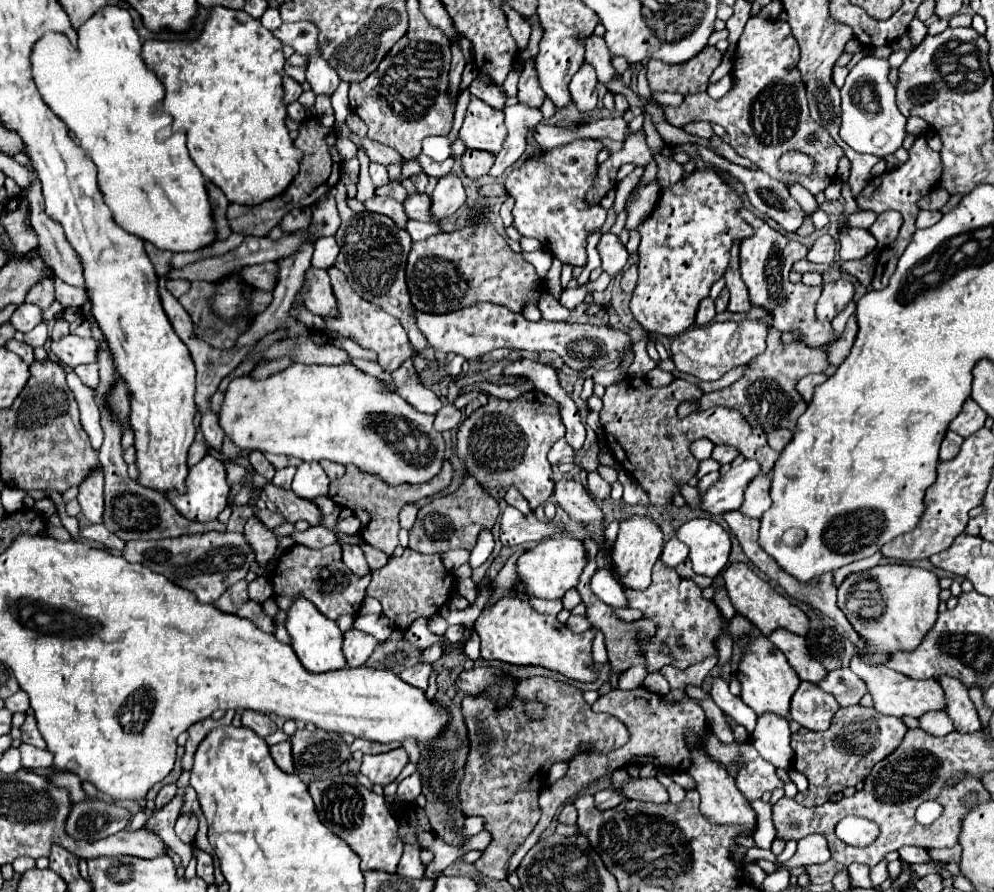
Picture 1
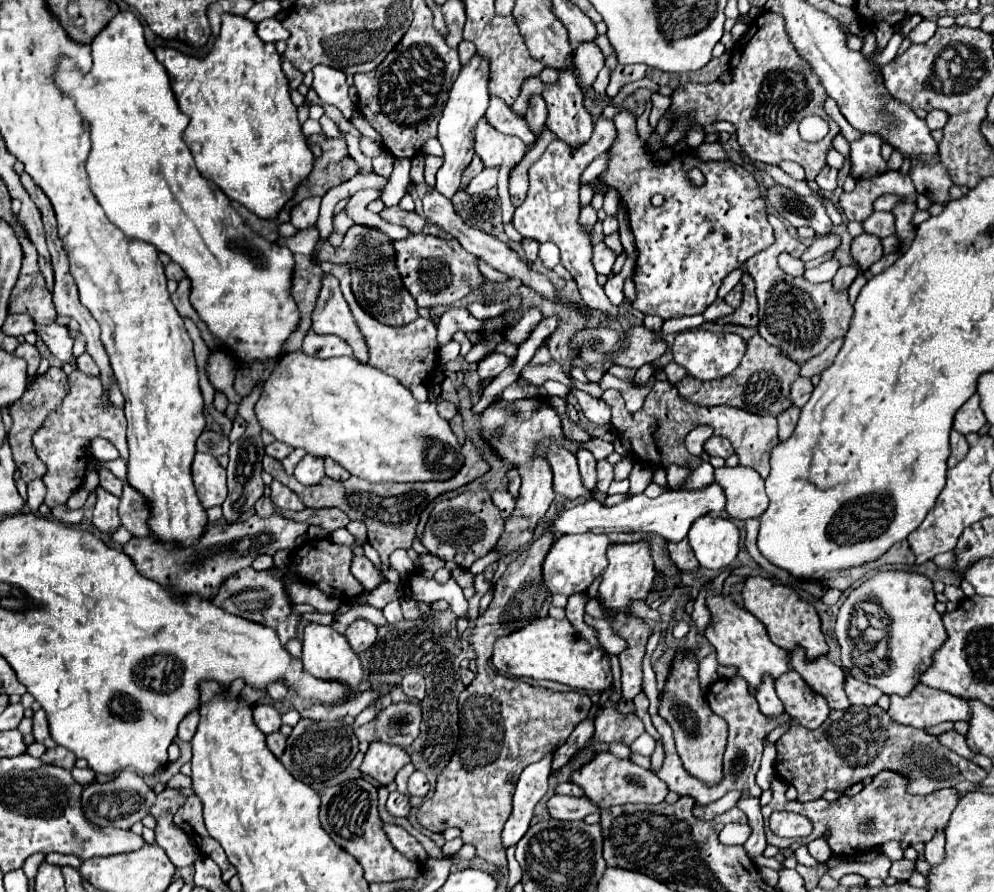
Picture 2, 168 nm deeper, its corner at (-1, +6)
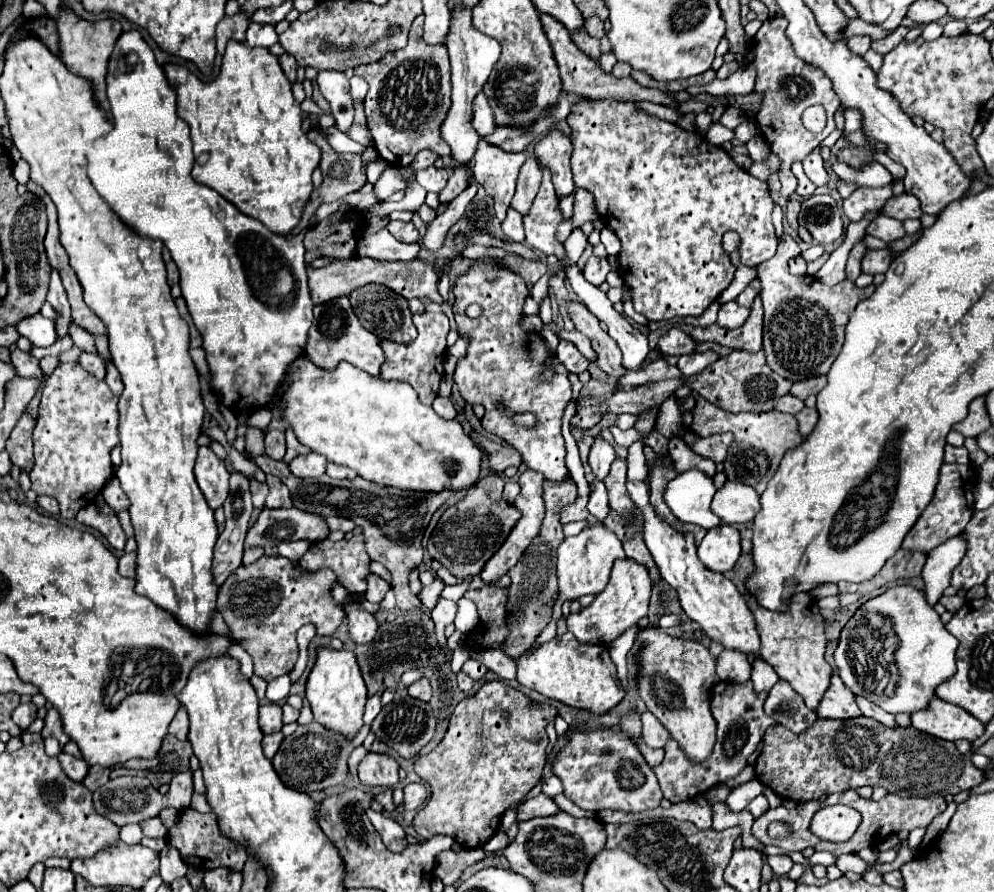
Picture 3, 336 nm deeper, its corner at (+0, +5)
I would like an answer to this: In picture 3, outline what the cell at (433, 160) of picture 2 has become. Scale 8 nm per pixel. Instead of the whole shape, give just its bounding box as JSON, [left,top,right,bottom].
[414,165,448,193]

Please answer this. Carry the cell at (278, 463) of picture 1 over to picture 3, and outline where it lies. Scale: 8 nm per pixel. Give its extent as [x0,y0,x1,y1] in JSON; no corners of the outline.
[264,431,286,459]

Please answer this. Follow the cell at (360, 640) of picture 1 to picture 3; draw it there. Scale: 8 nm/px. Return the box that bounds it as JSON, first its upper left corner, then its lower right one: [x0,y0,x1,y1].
[344,593,378,643]

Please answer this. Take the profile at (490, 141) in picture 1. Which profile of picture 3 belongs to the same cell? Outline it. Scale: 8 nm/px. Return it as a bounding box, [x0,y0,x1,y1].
[474,141,524,221]

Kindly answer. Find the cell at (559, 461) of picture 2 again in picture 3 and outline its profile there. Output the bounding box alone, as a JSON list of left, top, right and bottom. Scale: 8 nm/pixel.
[452,257,572,481]

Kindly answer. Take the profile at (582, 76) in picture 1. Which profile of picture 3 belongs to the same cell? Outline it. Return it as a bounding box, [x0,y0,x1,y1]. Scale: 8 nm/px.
[570,29,600,59]

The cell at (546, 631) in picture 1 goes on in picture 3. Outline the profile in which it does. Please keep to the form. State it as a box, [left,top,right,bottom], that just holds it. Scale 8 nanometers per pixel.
[518,631,626,715]

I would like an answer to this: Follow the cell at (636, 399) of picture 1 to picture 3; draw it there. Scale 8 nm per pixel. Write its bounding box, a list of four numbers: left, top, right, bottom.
[678,393,804,495]

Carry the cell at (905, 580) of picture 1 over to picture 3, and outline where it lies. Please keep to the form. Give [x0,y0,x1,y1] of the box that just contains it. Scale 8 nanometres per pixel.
[834,585,958,715]

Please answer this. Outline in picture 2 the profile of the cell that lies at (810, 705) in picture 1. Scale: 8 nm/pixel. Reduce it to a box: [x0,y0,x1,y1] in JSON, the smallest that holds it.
[775,670,831,730]

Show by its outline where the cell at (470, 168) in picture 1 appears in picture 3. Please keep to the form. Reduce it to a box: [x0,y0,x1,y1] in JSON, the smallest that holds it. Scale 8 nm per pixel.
[438,167,466,203]

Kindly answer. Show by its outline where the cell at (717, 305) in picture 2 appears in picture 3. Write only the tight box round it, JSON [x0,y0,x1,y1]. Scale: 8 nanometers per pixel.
[718,301,750,329]

